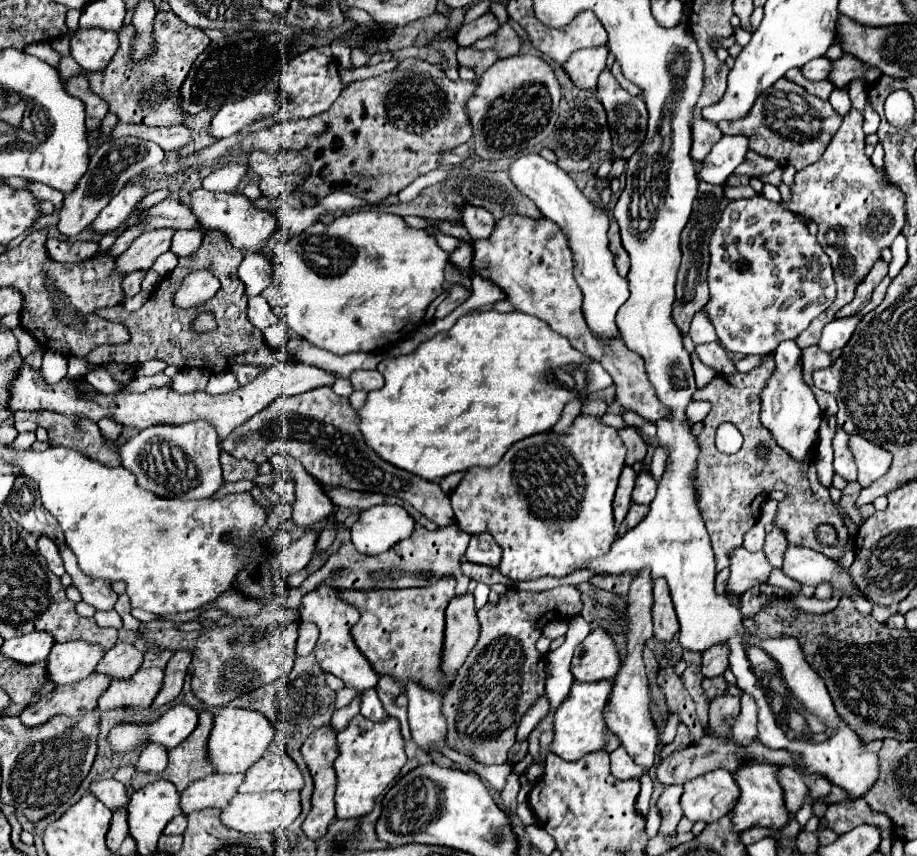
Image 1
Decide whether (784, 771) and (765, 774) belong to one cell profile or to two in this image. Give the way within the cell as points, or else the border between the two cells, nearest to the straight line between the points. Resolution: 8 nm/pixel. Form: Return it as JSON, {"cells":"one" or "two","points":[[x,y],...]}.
{"cells":"two","points":[[780,767],[777,770],[776,777],[784,792],[786,811],[792,816]]}

